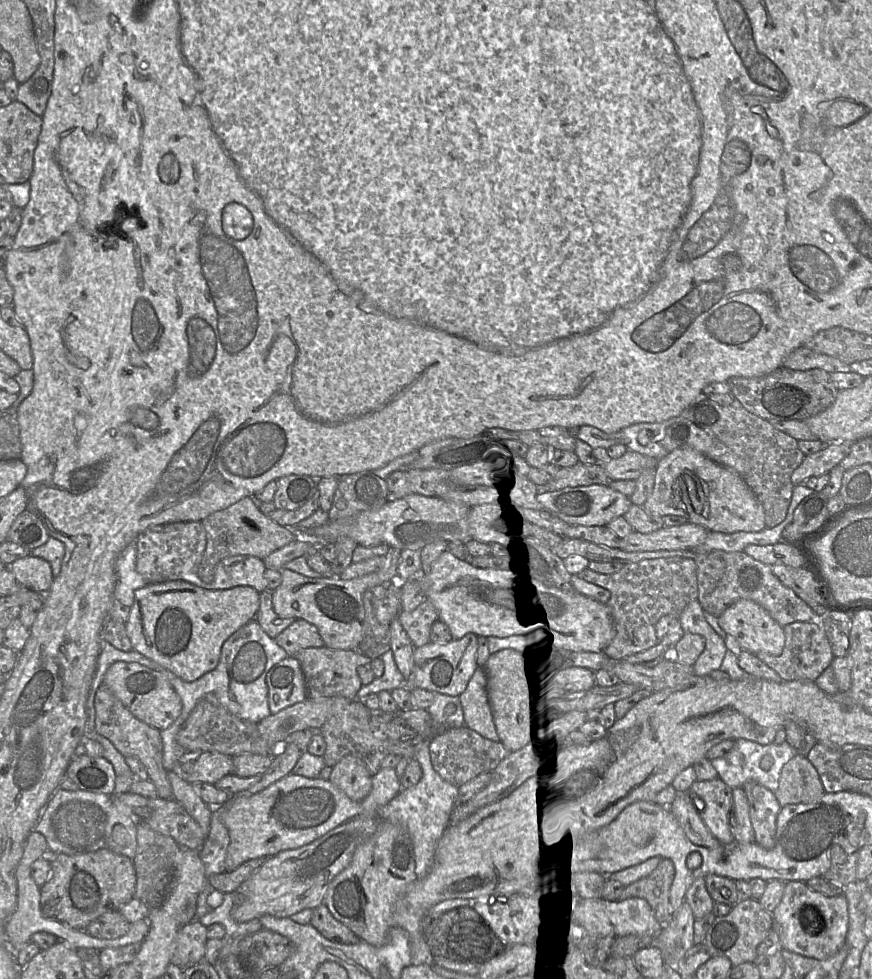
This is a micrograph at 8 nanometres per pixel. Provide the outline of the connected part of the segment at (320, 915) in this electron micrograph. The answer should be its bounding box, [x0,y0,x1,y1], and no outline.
[310,903,360,944]

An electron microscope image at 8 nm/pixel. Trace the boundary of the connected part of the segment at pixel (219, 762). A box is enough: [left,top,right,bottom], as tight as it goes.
[172,751,233,784]

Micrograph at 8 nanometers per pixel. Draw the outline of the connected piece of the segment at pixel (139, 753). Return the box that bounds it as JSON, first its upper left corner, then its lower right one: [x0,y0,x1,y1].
[95,683,173,799]

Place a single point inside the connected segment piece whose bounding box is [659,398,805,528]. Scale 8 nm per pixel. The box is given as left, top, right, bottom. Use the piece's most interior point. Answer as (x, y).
(765, 458)

